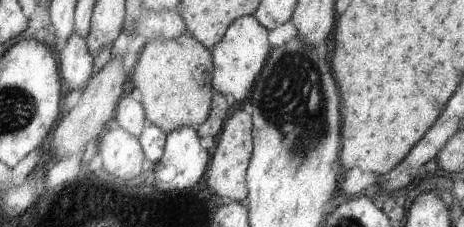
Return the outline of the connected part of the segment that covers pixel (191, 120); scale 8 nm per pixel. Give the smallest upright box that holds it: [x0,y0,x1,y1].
[132,34,213,133]

